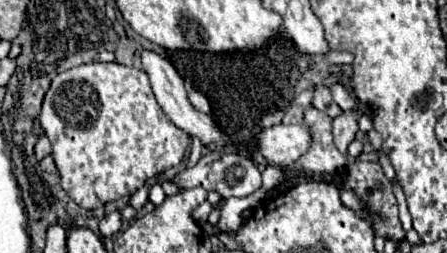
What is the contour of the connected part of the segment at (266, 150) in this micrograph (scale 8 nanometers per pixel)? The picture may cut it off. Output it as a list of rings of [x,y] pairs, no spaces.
[[[273,125],[261,129],[257,135],[257,147],[269,165],[293,165],[309,149],[309,131],[303,125]]]

